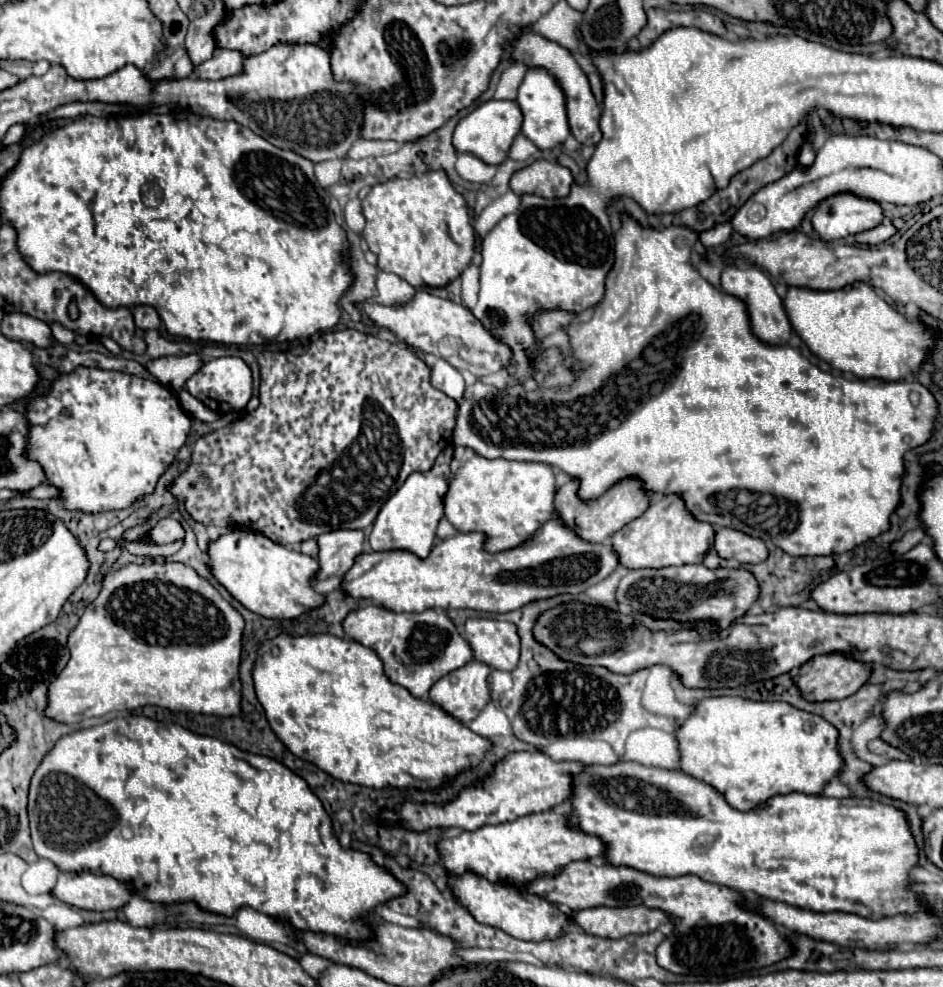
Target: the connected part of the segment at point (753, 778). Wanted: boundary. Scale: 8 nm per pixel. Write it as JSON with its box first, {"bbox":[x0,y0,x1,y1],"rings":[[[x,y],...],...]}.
{"bbox":[677,697,843,811],"rings":[[[743,697],[701,699],[695,705],[693,715],[689,715],[677,729],[681,771],[711,785],[737,811],[753,809],[759,801],[767,801],[767,797],[779,793],[799,791],[819,795],[825,783],[837,775],[839,765],[843,765],[837,751],[837,737],[837,729],[819,715],[795,709],[781,701],[751,701]]]}

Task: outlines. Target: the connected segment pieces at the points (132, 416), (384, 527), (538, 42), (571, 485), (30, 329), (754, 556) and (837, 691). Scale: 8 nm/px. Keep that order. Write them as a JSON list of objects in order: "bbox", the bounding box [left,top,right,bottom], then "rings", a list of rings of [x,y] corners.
[{"bbox":[25,367,191,513],"rings":[[[77,367],[71,373],[59,375],[47,393],[33,393],[27,401],[25,417],[29,431],[27,459],[37,461],[45,471],[47,483],[59,489],[63,509],[81,513],[125,509],[145,493],[151,493],[191,429],[191,417],[179,405],[177,395],[165,385],[97,367]]]},{"bbox":[369,447,453,557],"rings":[[[447,447],[425,473],[411,473],[401,489],[383,503],[375,517],[369,545],[373,551],[383,549],[411,549],[417,557],[427,557],[435,543],[435,525],[443,517],[443,493],[447,493],[447,477],[451,475],[449,463],[453,459],[453,447]]]},{"bbox":[515,29,601,145],"rings":[[[529,29],[523,31],[523,49],[515,53],[515,59],[517,61],[531,61],[531,65],[537,65],[537,67],[545,67],[551,75],[557,77],[559,85],[563,85],[563,91],[565,91],[565,97],[567,97],[567,113],[569,113],[569,127],[571,127],[571,133],[573,137],[581,143],[581,145],[597,145],[601,141],[601,129],[599,129],[599,115],[601,115],[601,109],[591,93],[591,85],[587,81],[587,75],[581,71],[581,67],[577,65],[577,61],[571,57],[571,53],[553,43],[553,41],[547,41],[545,37],[541,35],[535,35],[531,33]]]},{"bbox":[553,479,653,543],"rings":[[[575,479],[567,481],[563,487],[557,489],[555,501],[553,501],[555,513],[577,537],[591,541],[591,543],[607,543],[609,537],[613,533],[617,533],[623,525],[631,523],[635,517],[641,517],[653,497],[651,493],[643,491],[643,485],[639,485],[639,481],[635,481],[635,479],[619,481],[603,497],[599,497],[595,501],[581,501],[577,497],[577,489],[579,489],[579,481],[575,481]]]},{"bbox":[1,313,57,349],"rings":[[[7,313],[1,321],[1,333],[13,341],[31,343],[41,349],[57,343],[55,337],[51,335],[49,323],[25,313]]]},{"bbox":[715,527,767,565],"rings":[[[719,527],[715,529],[715,551],[723,559],[737,559],[743,565],[753,565],[767,559],[767,545],[755,537],[739,533],[735,529]]]},{"bbox":[795,653,871,701],"rings":[[[827,653],[807,661],[801,667],[801,675],[795,677],[795,683],[807,701],[831,701],[853,695],[859,687],[863,687],[869,681],[869,677],[871,677],[871,667],[867,667],[863,661],[857,661],[847,653]]]}]

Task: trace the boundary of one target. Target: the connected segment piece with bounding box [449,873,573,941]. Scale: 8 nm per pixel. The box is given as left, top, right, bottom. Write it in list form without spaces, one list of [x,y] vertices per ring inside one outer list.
[[[465,873],[463,877],[449,877],[449,887],[453,889],[453,895],[459,899],[459,903],[463,903],[479,923],[503,929],[505,933],[523,941],[559,939],[563,929],[573,923],[569,911],[543,901],[543,897],[523,893],[511,885],[493,885],[473,873]]]

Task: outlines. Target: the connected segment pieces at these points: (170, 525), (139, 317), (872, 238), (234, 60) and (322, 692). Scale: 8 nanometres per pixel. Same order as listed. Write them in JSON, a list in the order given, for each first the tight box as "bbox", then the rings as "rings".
[{"bbox":[149,519,185,545],"rings":[[[161,519],[155,523],[155,527],[149,529],[149,539],[157,545],[167,545],[173,541],[179,541],[185,537],[185,531],[179,521],[175,519]]]},{"bbox":[133,305,161,331],"rings":[[[139,305],[139,307],[133,307],[133,315],[135,315],[135,325],[143,331],[147,329],[157,329],[161,325],[161,317],[159,313],[149,307],[149,305]]]},{"bbox":[855,223,895,245],"rings":[[[879,223],[877,227],[869,229],[869,231],[863,231],[863,233],[857,233],[855,235],[855,241],[857,243],[865,243],[865,245],[879,245],[883,241],[887,241],[889,237],[895,235],[895,227],[891,223]]]},{"bbox":[193,49,243,79],"rings":[[[215,49],[213,57],[209,61],[203,61],[193,69],[193,77],[197,79],[223,79],[229,75],[239,73],[243,69],[243,55],[239,51],[229,49]]]},{"bbox":[253,633,489,791],"rings":[[[279,633],[261,645],[253,665],[253,683],[271,729],[287,749],[345,783],[375,789],[419,787],[437,791],[439,783],[481,763],[489,751],[485,737],[475,735],[431,701],[415,699],[401,685],[387,681],[377,653],[357,641],[345,641],[329,633],[301,637]]]}]

